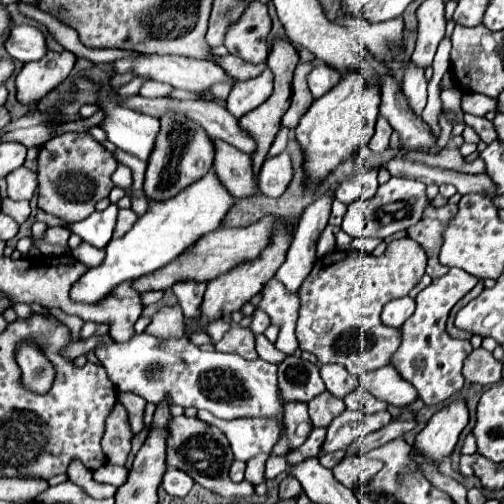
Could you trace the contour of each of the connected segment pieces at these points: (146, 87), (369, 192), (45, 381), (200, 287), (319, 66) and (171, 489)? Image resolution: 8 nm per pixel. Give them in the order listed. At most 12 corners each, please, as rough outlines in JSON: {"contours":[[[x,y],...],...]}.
{"contours":[[[149,80],[139,94],[147,98],[169,96],[173,88],[163,82]],[[361,168],[339,184],[335,198],[351,204],[377,192],[377,168]],[[33,338],[17,344],[23,388],[47,394],[55,366]],[[181,280],[173,284],[187,320],[199,316],[207,282]],[[317,62],[307,76],[313,100],[327,94],[341,72]],[[167,468],[163,488],[171,496],[185,498],[193,478],[183,470]]]}

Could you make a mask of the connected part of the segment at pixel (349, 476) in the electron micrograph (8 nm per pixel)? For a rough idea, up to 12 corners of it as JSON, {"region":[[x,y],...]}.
{"region":[[347,456],[333,474],[347,488],[363,484],[383,468],[383,462]]}

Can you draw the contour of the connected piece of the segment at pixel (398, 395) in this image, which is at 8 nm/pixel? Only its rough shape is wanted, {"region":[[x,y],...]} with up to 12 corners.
{"region":[[391,364],[367,372],[359,384],[375,398],[409,406],[415,386]]}

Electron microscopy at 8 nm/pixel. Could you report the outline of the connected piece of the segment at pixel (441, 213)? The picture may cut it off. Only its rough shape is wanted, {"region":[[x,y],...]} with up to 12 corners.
{"region":[[431,206],[423,222],[407,230],[429,256],[427,274],[439,278],[447,266],[439,262],[443,232],[457,208]]}

